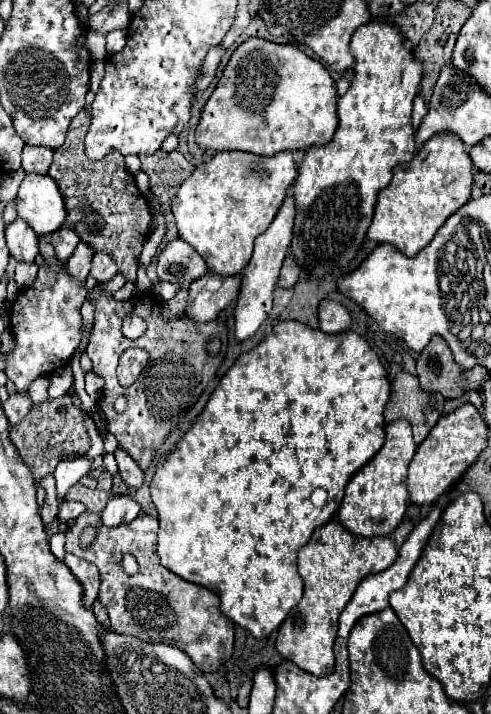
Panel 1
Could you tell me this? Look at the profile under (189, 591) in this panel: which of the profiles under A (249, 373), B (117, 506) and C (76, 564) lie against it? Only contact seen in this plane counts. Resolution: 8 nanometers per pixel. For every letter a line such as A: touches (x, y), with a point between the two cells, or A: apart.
A: touches (188, 580)
B: touches (118, 524)
C: touches (93, 564)

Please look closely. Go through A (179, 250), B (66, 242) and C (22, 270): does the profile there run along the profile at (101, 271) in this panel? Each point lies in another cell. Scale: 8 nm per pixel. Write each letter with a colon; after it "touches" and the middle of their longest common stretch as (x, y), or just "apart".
A: apart
B: apart
C: apart

